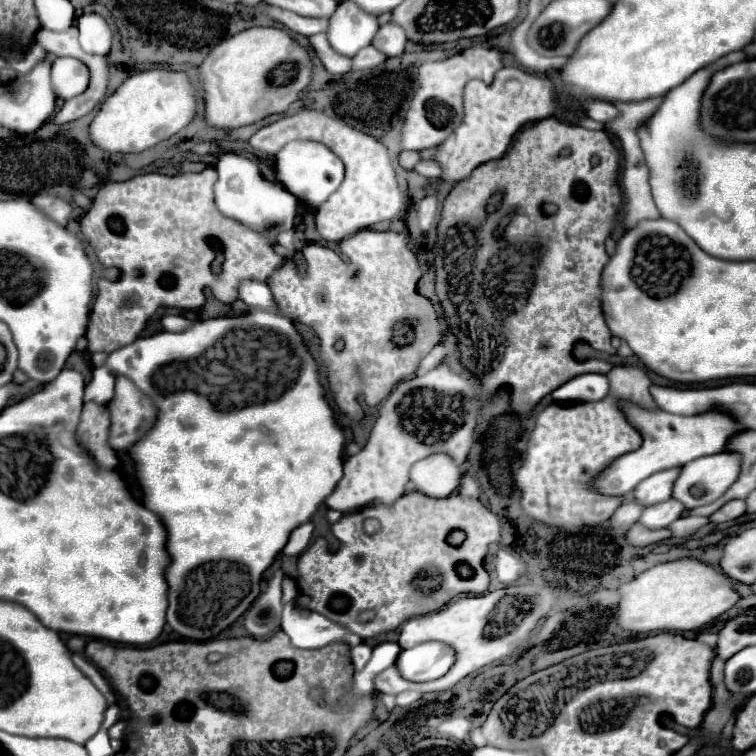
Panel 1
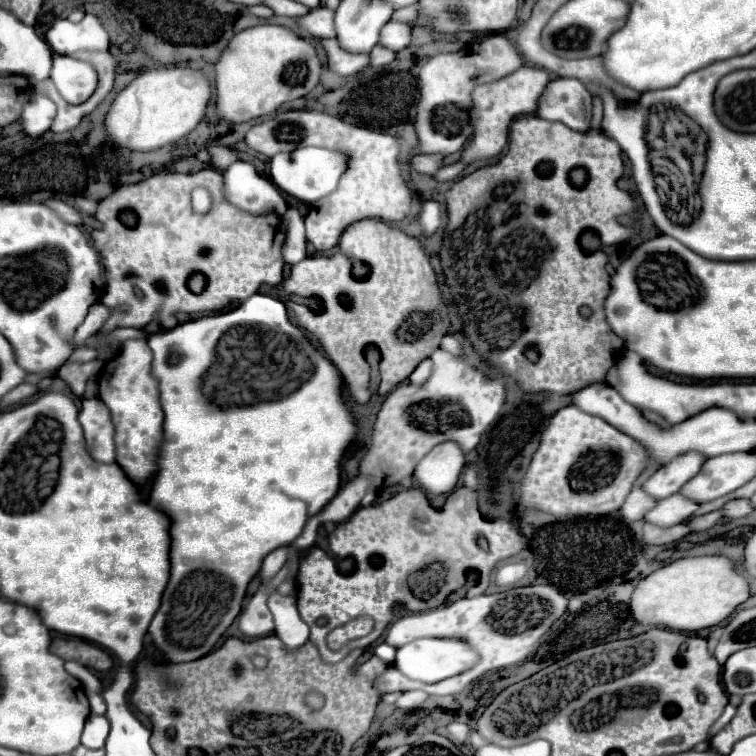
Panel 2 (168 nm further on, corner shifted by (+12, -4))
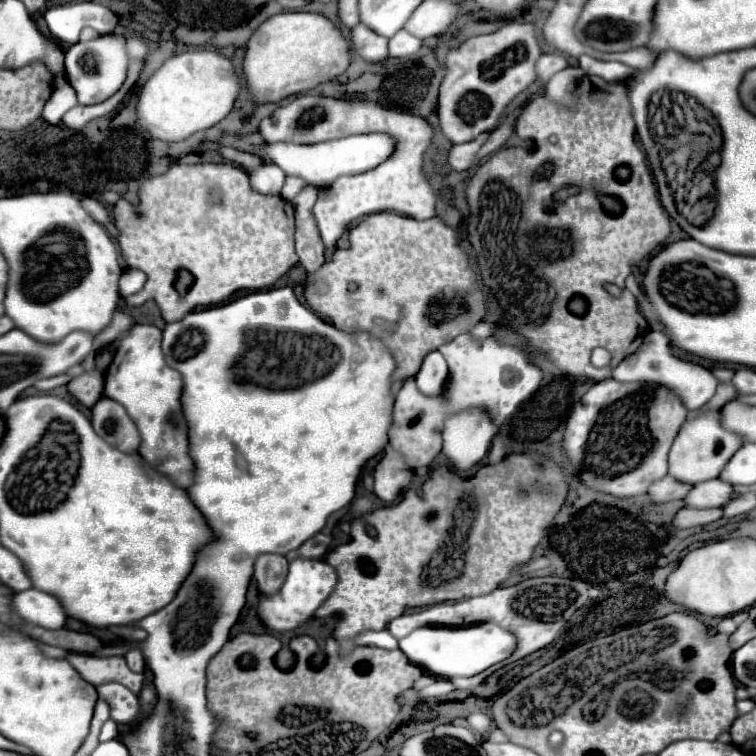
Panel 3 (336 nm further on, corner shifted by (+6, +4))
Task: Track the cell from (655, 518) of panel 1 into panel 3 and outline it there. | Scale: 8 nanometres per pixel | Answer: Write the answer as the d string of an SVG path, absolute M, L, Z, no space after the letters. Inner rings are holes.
M720 478L710 482L700 482L692 488L692 492L684 498L686 506L702 506L702 508L722 508L732 500L734 486Z

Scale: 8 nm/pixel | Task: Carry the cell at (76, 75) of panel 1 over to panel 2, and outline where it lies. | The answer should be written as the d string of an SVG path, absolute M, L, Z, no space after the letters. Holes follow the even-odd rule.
M54 54L50 78L60 96L70 104L88 100L88 96L96 88L96 70L92 70L92 64L68 56Z

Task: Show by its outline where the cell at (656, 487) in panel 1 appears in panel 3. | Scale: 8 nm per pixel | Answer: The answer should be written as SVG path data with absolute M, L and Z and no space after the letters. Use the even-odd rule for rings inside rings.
M710 410L710 412L698 414L692 420L686 420L682 424L682 428L678 430L678 436L674 438L674 444L670 448L670 474L676 480L686 478L682 482L688 482L688 484L698 484L704 480L718 478L720 472L724 470L724 466L728 464L728 460L738 452L738 448L742 444L744 444L744 440L738 434L734 434L722 426L720 410ZM698 474L710 474L710 476L698 476Z

